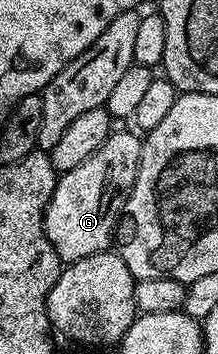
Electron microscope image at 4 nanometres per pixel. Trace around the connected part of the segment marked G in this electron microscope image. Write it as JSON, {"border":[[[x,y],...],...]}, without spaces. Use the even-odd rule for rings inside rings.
{"border":[[[110,134],[95,156],[58,177],[55,192],[45,209],[45,231],[47,240],[51,240],[51,248],[55,248],[62,263],[78,262],[110,249],[117,223],[139,172],[142,139],[133,134]]]}

